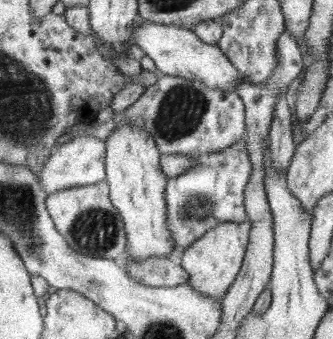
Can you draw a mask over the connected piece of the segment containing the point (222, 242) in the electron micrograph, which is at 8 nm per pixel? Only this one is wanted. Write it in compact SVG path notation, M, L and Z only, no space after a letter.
M227 220L216 228L209 230L202 238L198 239L190 248L178 256L180 264L190 275L189 286L206 297L222 298L227 295L228 289L235 283L243 267L245 254L249 245L252 221L232 222Z

